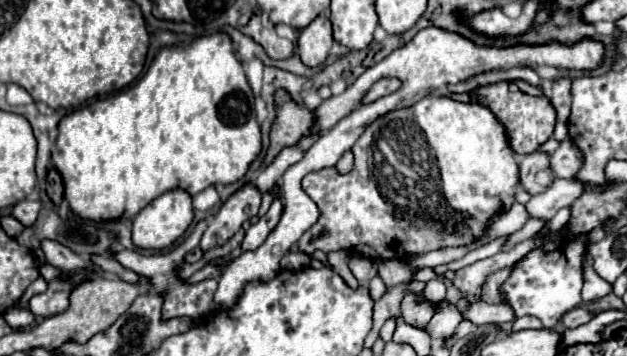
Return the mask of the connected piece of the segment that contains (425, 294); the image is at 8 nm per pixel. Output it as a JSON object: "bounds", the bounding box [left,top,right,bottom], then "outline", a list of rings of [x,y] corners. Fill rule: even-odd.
{"bounds":[420,279,446,303],"outline":[[[430,279],[430,281],[426,283],[426,289],[420,293],[420,297],[422,297],[422,299],[428,299],[428,301],[432,301],[432,303],[444,301],[444,299],[446,299],[446,285],[444,285],[444,281],[440,281],[440,279]]]}

